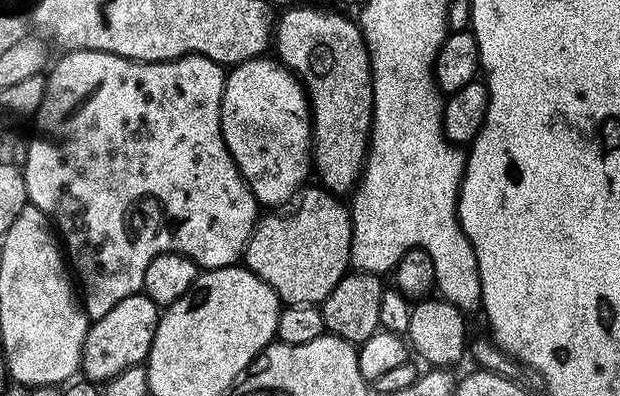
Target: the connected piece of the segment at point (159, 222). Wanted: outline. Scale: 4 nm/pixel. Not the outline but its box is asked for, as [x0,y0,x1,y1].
[23,49,259,319]

